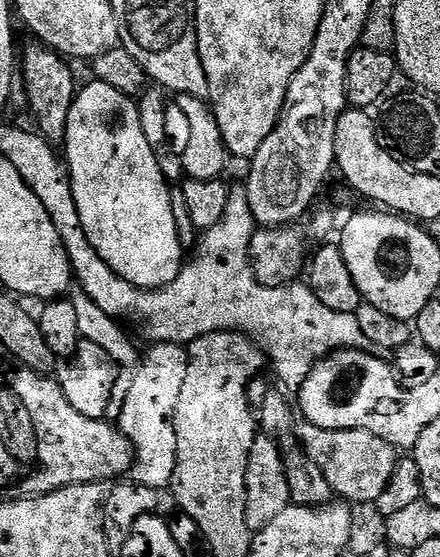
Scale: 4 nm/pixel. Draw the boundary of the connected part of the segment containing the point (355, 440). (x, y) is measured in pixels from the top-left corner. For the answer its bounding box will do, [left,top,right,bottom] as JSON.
[298,424,398,504]

